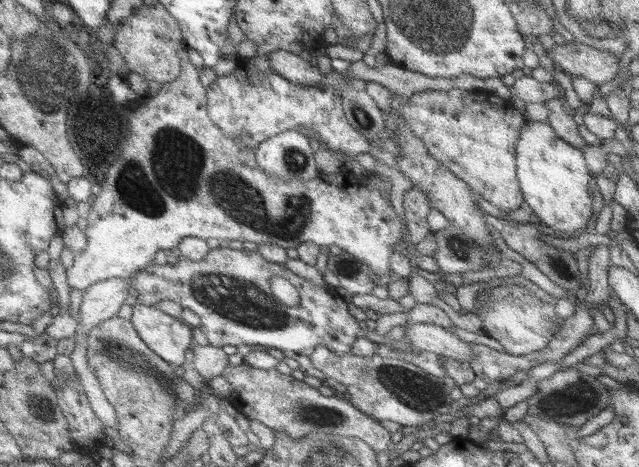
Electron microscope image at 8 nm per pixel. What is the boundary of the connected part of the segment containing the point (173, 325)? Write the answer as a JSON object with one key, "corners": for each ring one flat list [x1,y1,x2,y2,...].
{"corners":[[140,302,133,307,131,319,154,352,174,366,183,366,188,350,196,345,193,326,162,311,159,306,151,307]]}

